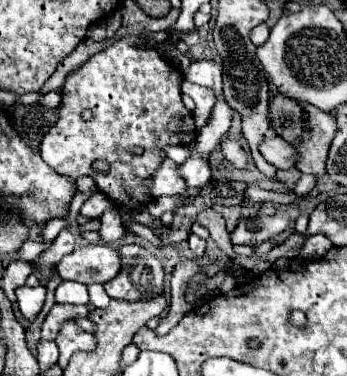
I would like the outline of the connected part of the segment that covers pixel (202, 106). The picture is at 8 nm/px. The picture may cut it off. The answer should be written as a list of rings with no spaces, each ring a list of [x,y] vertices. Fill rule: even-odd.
[[[188,79],[182,81],[182,93],[190,95],[190,97],[194,99],[194,103],[196,103],[194,123],[196,123],[196,127],[202,127],[202,125],[208,121],[210,109],[212,109],[212,105],[214,105],[214,93],[212,93],[208,87],[190,83]]]

